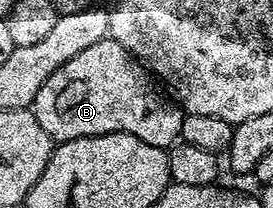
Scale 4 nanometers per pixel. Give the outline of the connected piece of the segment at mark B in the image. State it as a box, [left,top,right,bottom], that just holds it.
[33,35,185,150]

